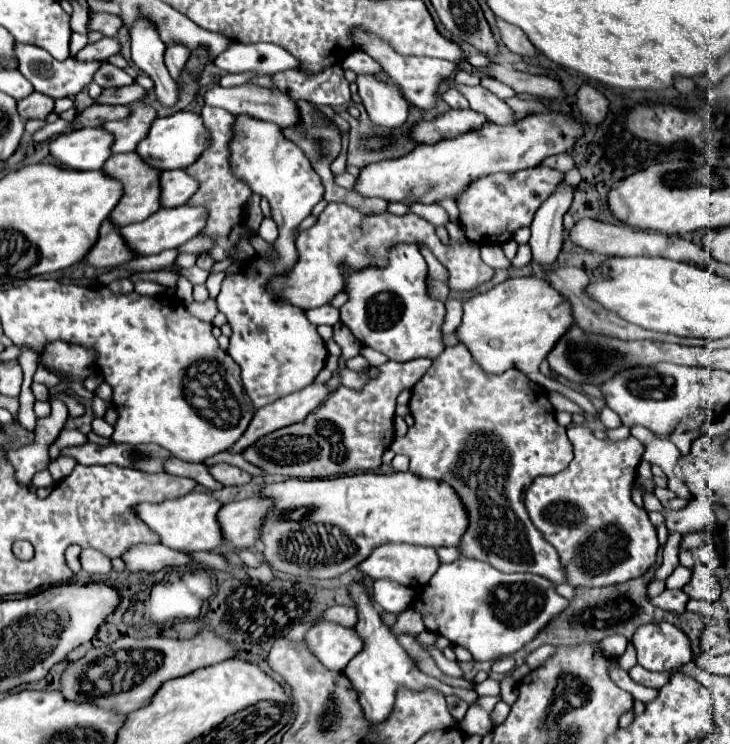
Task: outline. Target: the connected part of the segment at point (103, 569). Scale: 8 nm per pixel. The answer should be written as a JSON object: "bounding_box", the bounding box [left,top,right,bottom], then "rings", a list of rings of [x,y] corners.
{"bounding_box":[80,548,112,574],"rings":[[[92,548],[82,550],[80,564],[82,564],[82,570],[86,570],[90,574],[106,574],[112,570],[110,558],[106,558],[104,554],[100,554],[98,550],[92,550]]]}

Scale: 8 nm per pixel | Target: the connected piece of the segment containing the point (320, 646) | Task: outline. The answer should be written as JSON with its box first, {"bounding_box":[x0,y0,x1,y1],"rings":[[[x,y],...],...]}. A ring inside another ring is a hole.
{"bounding_box":[304,622,364,670],"rings":[[[320,622],[312,626],[304,638],[318,660],[330,670],[344,670],[346,664],[364,648],[364,642],[354,628],[336,622]]]}

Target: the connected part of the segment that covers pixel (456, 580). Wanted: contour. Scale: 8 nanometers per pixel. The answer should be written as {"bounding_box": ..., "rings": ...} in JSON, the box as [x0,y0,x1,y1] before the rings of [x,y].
{"bounding_box":[410,558,570,660],"rings":[[[458,558],[450,564],[440,564],[436,574],[430,578],[428,586],[422,588],[418,598],[410,604],[424,618],[424,626],[440,636],[448,638],[454,646],[464,646],[472,652],[474,660],[498,660],[514,654],[524,644],[532,642],[540,630],[544,630],[552,620],[556,620],[570,602],[556,592],[554,582],[536,574],[504,574],[490,566],[488,562],[474,558]]]}

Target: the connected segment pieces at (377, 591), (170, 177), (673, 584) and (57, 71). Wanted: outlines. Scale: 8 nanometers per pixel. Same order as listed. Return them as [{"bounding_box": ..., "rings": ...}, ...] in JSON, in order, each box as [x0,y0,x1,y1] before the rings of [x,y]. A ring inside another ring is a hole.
[{"bounding_box":[372,580,414,612],"rings":[[[376,580],[374,582],[374,592],[372,598],[374,602],[384,608],[386,612],[402,612],[412,600],[414,600],[414,592],[402,584],[396,584],[394,580]]]},{"bounding_box":[160,170,198,208],"rings":[[[164,170],[160,174],[162,206],[174,208],[186,204],[198,190],[198,182],[184,170]]]},{"bounding_box":[666,566,688,590],"rings":[[[678,566],[678,568],[666,578],[666,588],[678,590],[678,588],[684,588],[684,584],[688,584],[688,568]]]},{"bounding_box":[14,42,102,98],"rings":[[[16,42],[14,46],[14,54],[18,58],[18,70],[30,80],[30,84],[34,86],[36,92],[42,92],[50,98],[64,98],[68,94],[78,94],[84,86],[88,86],[96,74],[96,70],[102,66],[102,62],[98,60],[92,60],[92,62],[80,62],[76,58],[66,58],[64,62],[52,58],[46,50],[34,46],[34,44],[20,44]]]}]

